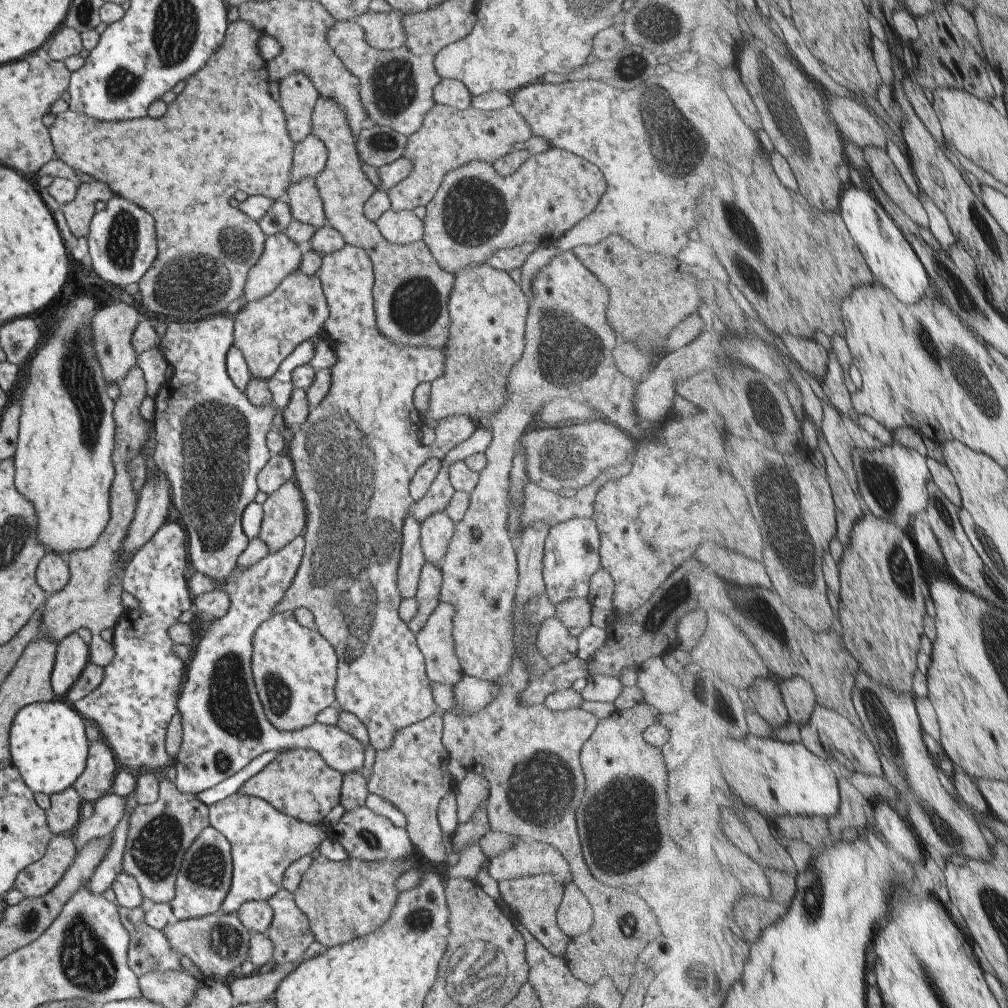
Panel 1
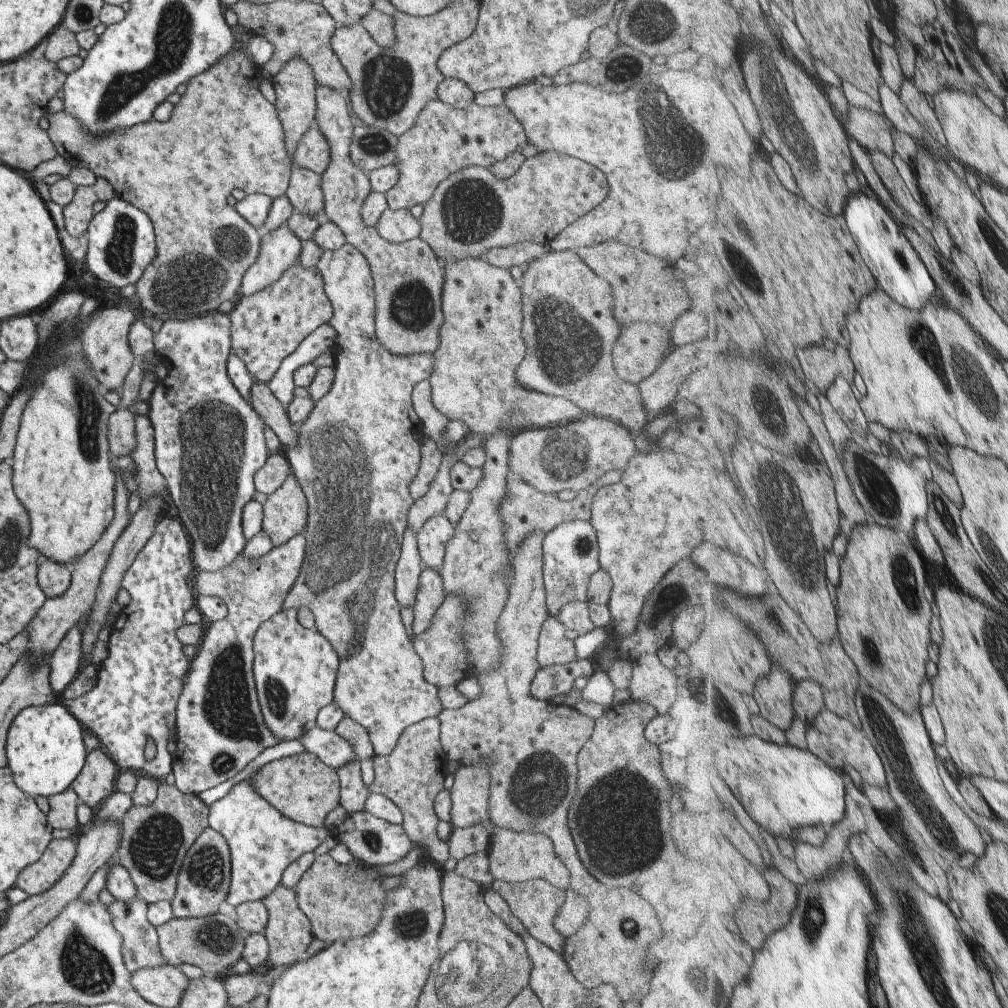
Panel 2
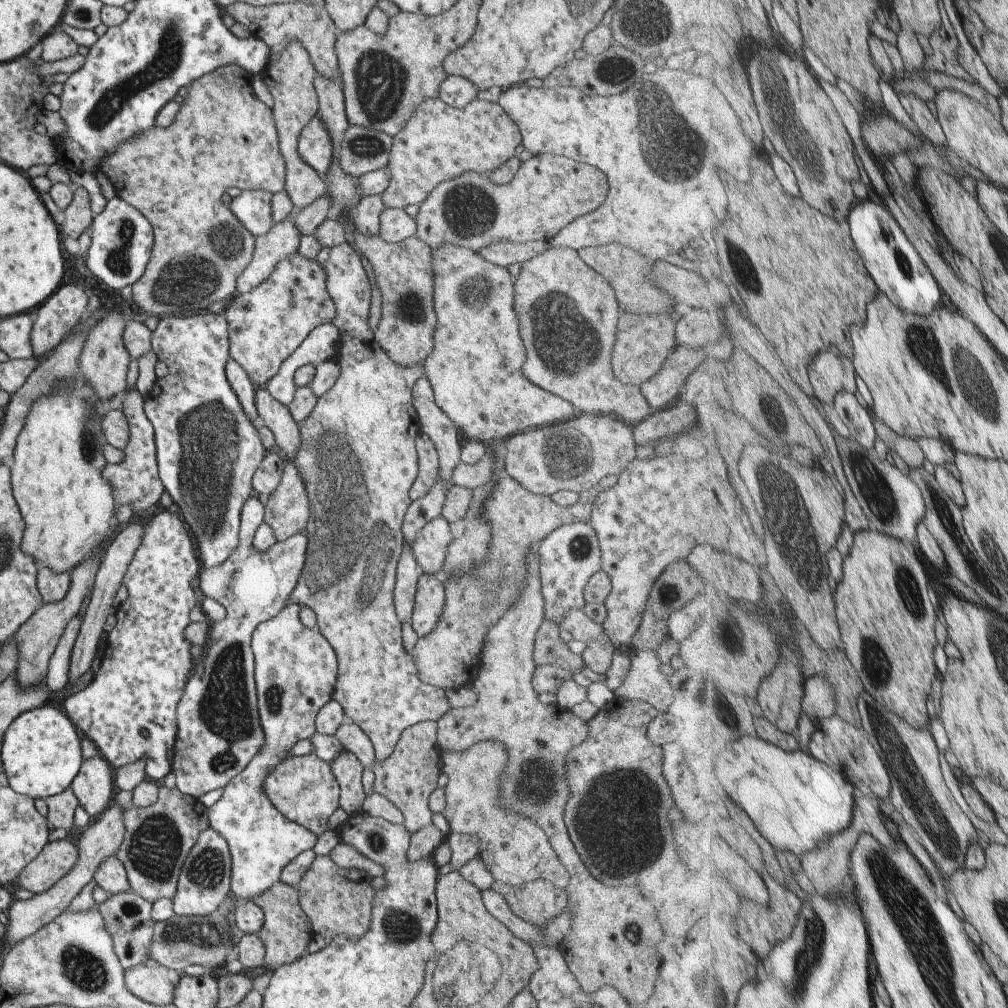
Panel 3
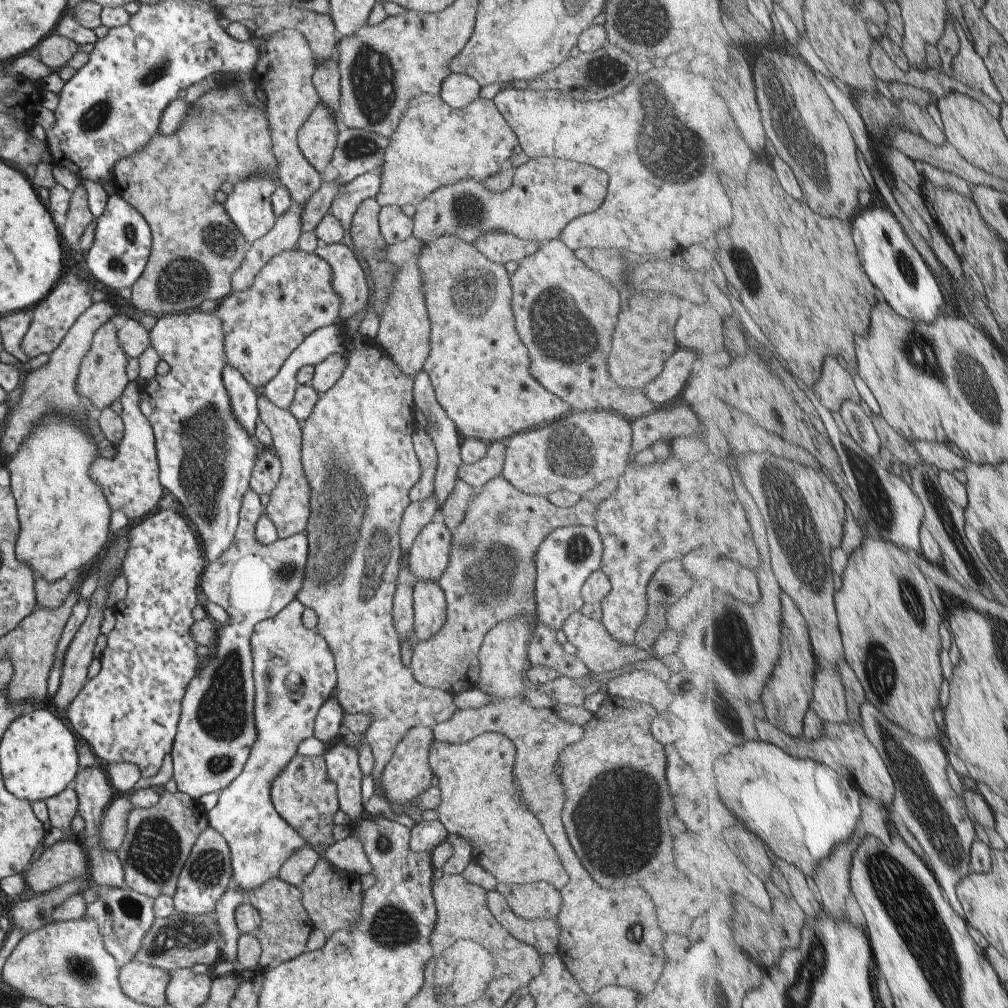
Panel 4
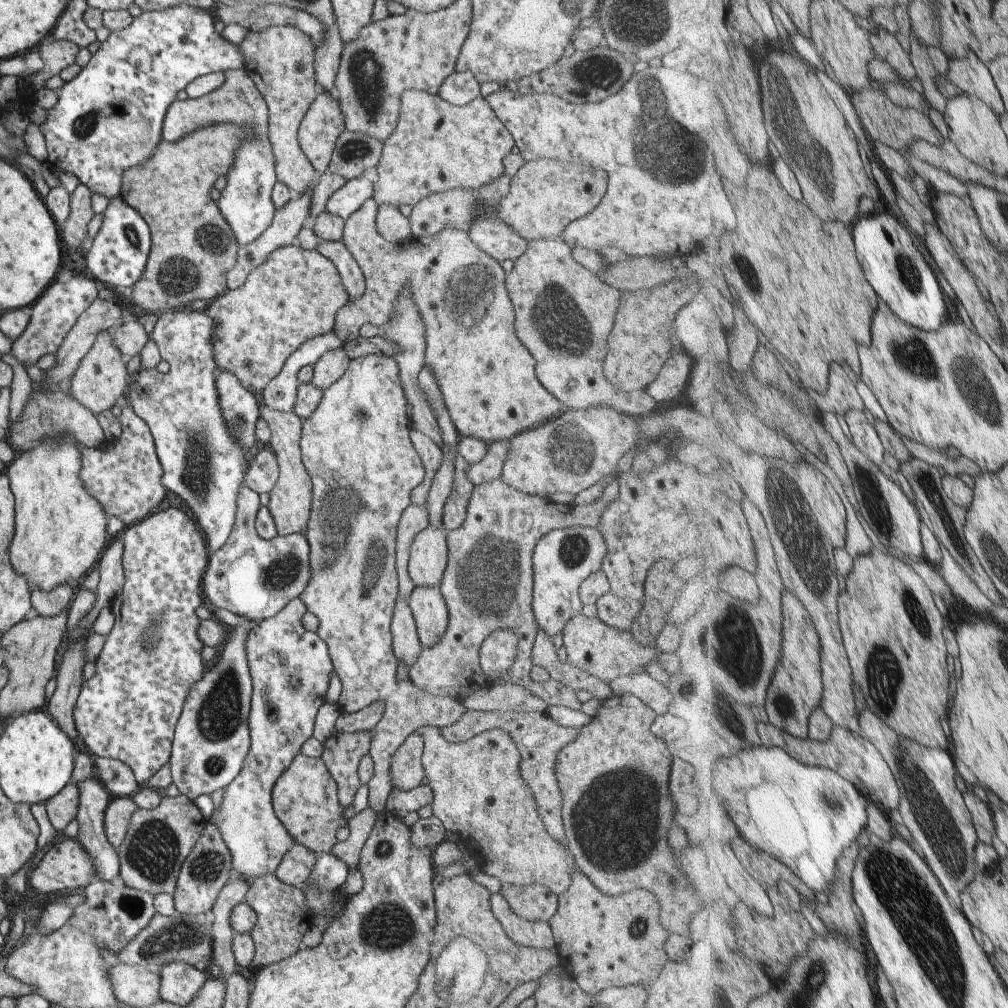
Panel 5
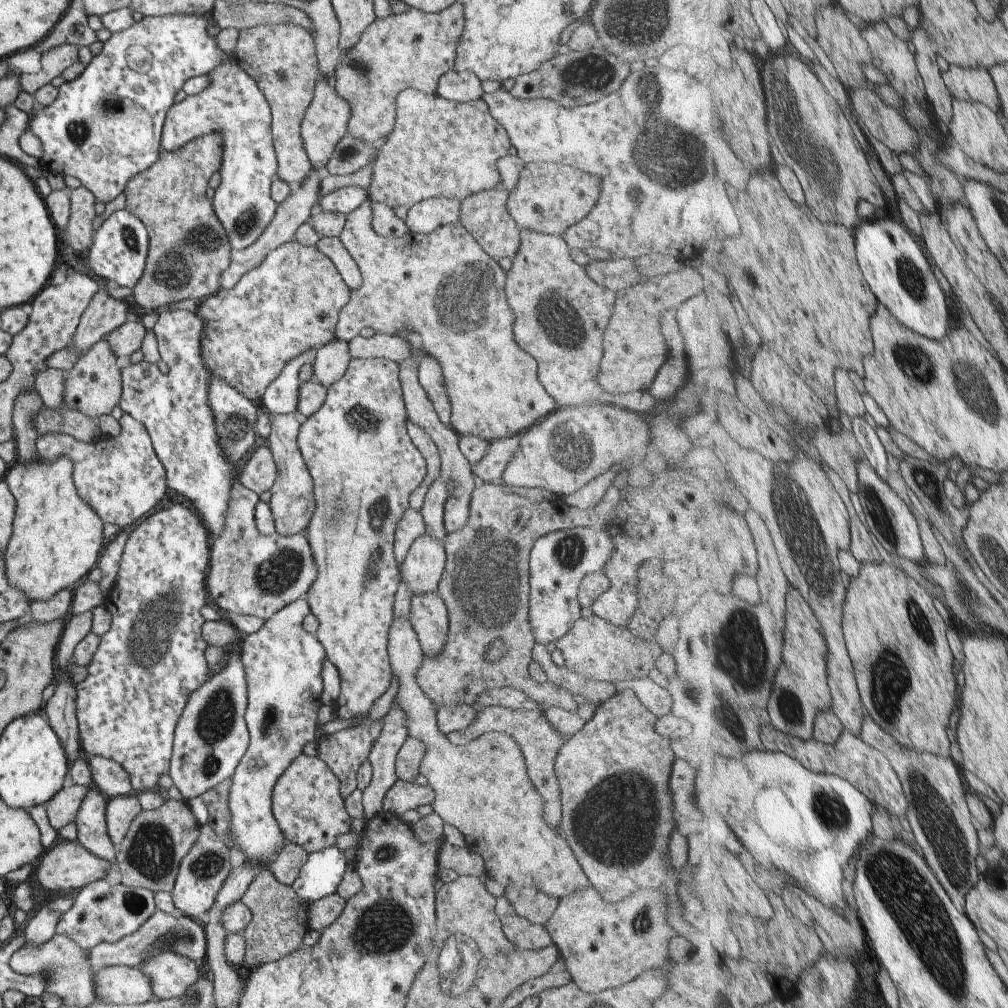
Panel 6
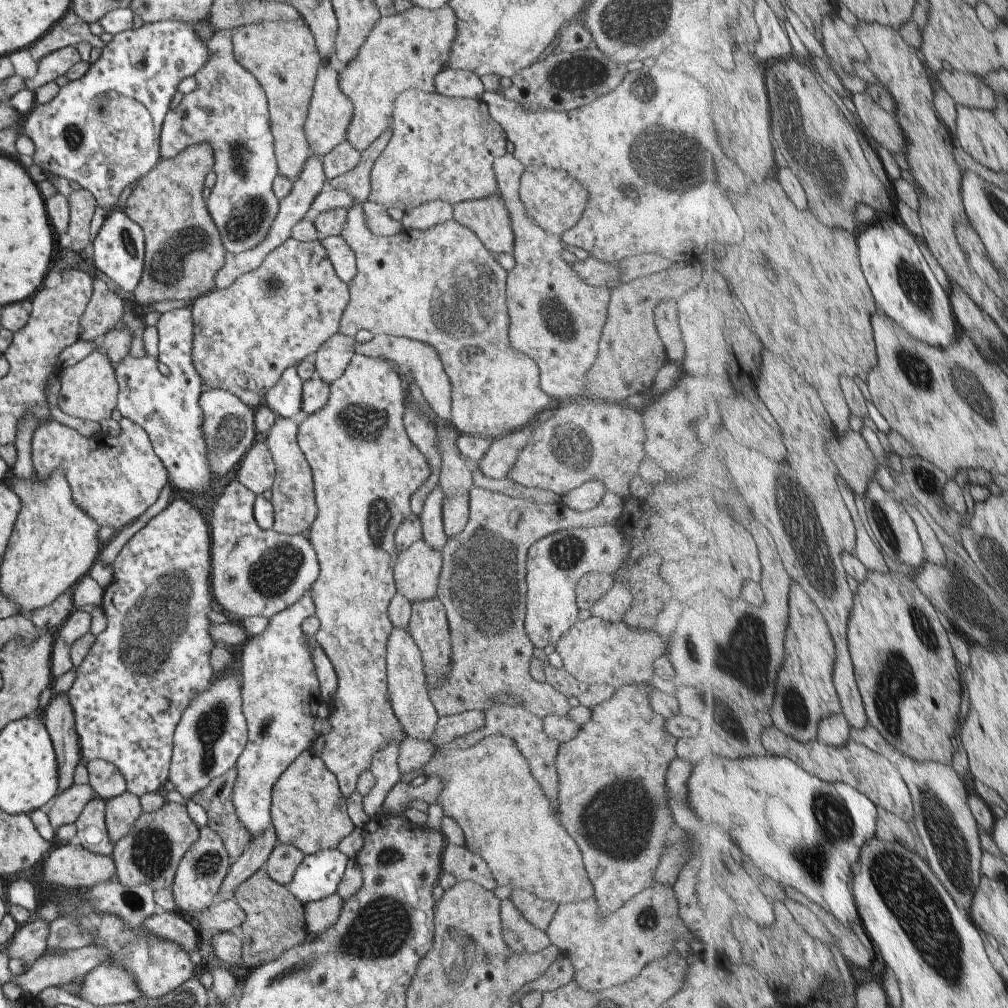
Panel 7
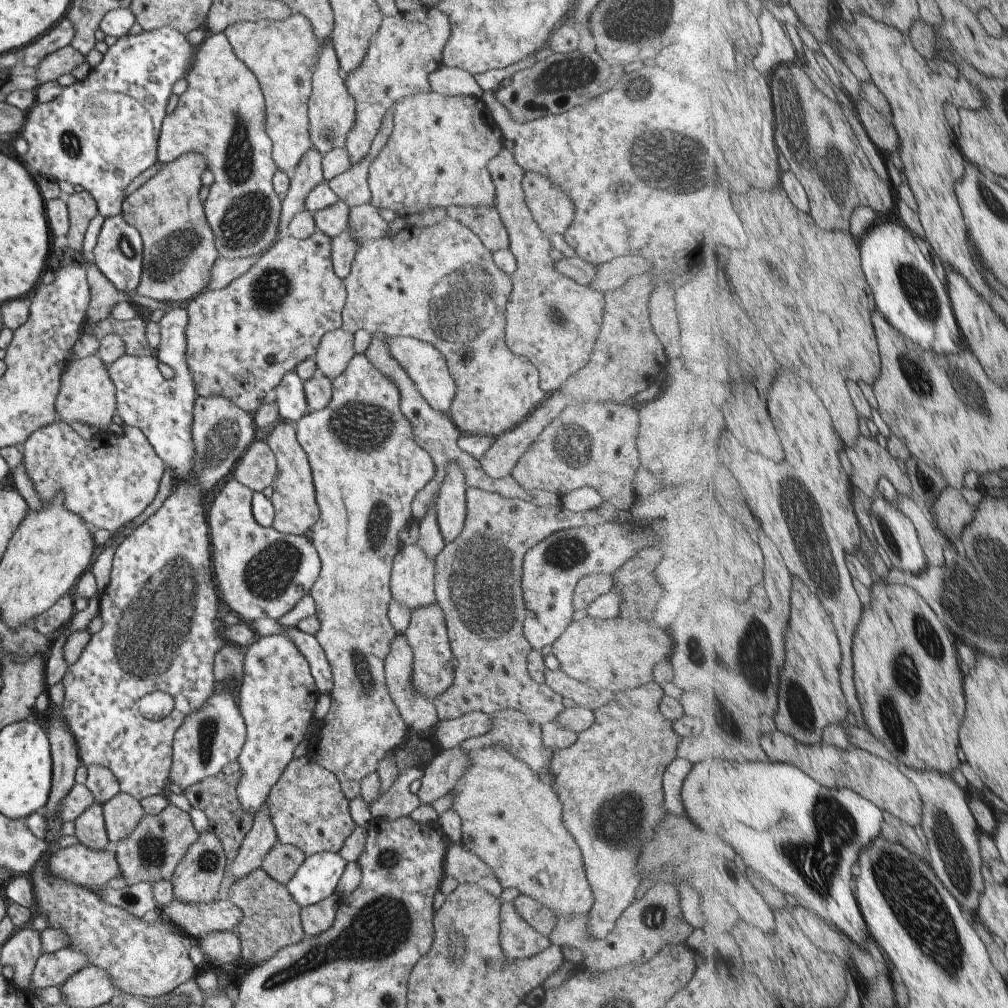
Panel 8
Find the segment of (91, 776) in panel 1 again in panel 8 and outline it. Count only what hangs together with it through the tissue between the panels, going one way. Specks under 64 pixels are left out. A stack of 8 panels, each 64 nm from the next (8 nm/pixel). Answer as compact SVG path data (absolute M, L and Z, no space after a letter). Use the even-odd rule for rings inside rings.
M95 802L75 820L75 835L80 844L92 850L106 850L113 846L106 832L103 814L102 804Z

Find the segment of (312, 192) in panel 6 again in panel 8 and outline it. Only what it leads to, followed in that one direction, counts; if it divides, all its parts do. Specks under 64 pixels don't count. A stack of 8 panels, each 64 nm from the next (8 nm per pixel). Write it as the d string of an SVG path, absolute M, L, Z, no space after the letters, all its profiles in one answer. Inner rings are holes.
M311 147L302 160L298 162L295 170L290 176L290 186L286 196L281 199L281 213L280 224L278 224L279 238L287 236L288 224L290 220L298 214L298 212L305 210L304 202L306 202L306 196L318 186L326 182L324 180L322 170L322 158L321 152L318 152L316 148ZM248 256L248 258L222 258L218 257L212 270L210 270L210 282L206 284L207 290L218 291L228 286L232 280L236 280L238 276L246 274L260 258L258 256Z

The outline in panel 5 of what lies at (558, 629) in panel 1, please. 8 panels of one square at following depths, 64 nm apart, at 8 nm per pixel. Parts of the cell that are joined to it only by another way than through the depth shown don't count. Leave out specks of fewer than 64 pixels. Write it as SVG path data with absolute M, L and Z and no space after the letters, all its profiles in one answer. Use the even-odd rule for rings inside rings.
M538 629L531 652L533 664L544 668L554 680L558 680L558 682L562 682L562 684L575 690L583 687L591 692L593 696L594 692L602 694L604 688L608 686L608 682L592 675L584 675L578 666L570 664L567 660L558 660L558 649L552 644L552 639L544 630Z

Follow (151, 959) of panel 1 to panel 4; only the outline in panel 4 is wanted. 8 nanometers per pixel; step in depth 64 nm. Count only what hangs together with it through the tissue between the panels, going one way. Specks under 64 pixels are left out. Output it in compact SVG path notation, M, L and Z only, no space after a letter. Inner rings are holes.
M93 883L92 885L98 892L98 898L94 902L86 904L86 912L80 920L96 920L98 932L102 934L102 940L104 940L104 948L120 966L128 964L134 960L144 934L150 930L150 926L155 920L154 899L127 886L112 888L112 886L98 886Z

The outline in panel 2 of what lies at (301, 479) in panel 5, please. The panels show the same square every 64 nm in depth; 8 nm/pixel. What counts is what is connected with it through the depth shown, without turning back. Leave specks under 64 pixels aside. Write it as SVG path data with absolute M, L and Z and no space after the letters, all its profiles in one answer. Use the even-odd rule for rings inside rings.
M255 381L250 391L250 403L266 427L274 430L274 434L280 438L284 452L298 444L299 434L292 429L286 406L274 397L267 383ZM290 472L284 484L269 494L263 505L262 529L274 547L282 546L293 536L304 533L308 515L307 496Z

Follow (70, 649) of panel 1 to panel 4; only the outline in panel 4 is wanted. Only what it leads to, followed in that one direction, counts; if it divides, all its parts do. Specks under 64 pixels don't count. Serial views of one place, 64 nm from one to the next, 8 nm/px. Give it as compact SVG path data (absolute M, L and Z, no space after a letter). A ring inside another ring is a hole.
M79 597L78 604L74 606L74 610L72 610L72 614L70 614L70 618L65 624L60 642L57 644L54 666L52 666L47 680L47 694L50 696L54 696L58 692L58 688L60 688L64 654L66 654L66 650L68 650L68 646L70 646L70 642L76 636L78 629L84 624L84 620L88 618L88 610L90 610L90 600Z

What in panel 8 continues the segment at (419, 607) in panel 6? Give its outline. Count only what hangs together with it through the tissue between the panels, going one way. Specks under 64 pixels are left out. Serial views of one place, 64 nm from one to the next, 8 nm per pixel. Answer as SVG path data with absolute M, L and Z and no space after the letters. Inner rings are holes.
M438 603L421 606L411 611L411 619L406 632L404 632L404 638L414 652L412 686L414 686L416 694L424 696L429 701L436 700L452 686L457 666L455 656L451 651L444 614Z

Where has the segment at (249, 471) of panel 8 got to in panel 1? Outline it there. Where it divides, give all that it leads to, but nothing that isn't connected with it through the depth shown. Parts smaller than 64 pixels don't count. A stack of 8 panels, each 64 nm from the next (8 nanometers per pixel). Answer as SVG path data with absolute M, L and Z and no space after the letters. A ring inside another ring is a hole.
M286 452L271 455L266 466L258 472L256 478L258 490L265 492L267 495L272 494L282 484L294 479L294 476L294 465Z

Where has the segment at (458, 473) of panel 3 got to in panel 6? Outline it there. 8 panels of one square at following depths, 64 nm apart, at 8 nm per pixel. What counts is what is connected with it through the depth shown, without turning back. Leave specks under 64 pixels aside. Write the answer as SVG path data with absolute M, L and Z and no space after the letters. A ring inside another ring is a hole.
M523 433L514 434L510 438L493 440L489 443L487 453L472 467L473 474L479 483L501 482L508 462L514 458Z

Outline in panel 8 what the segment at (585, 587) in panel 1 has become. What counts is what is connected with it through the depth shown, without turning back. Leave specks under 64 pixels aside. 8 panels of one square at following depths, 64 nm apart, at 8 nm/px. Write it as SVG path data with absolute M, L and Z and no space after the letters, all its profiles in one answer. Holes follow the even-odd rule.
M612 521L561 530L530 547L524 555L521 570L526 609L523 633L528 644L538 651L554 644L572 622L575 611L572 608L573 592L578 581L589 573L612 575L636 553L634 536Z

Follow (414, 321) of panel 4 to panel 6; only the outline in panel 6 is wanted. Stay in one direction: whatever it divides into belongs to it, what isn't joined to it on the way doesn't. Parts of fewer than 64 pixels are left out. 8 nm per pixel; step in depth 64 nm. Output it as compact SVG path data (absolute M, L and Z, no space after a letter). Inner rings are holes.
M414 356L414 358L408 358L408 360L401 358L398 361L400 368L399 378L405 400L407 418L410 418L416 426L424 428L430 435L430 438L436 443L437 449L439 450L441 458L441 472L439 476L446 482L446 490L448 490L448 498L443 508L443 521L447 534L452 534L453 532L462 530L469 521L469 504L472 493L479 481L473 474L473 466L468 462L464 454L460 452L458 434L450 425L446 426L446 424L438 418L432 402L430 402L422 385L419 383L418 362L420 362L420 356Z

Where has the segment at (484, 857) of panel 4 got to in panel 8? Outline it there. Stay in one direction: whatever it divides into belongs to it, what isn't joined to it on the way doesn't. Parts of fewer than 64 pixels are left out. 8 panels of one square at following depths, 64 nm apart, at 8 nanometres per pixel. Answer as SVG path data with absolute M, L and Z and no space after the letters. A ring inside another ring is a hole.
M397 634L385 660L385 678L388 690L390 690L390 698L394 700L407 728L412 732L424 732L427 735L427 731L432 726L436 726L440 720L433 701L416 694L416 690L412 686L412 670L414 670L414 652L412 652L410 644L406 642L404 635ZM502 746L470 751L470 764L472 766L451 790L451 808L461 818L460 844L490 866L503 889L518 889L538 904L546 906L557 918L588 915L593 906L593 892L585 873L583 854L564 828L562 804L553 785L544 783L536 770L514 758Z

